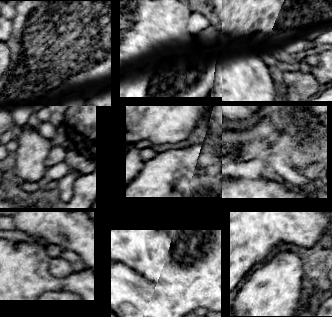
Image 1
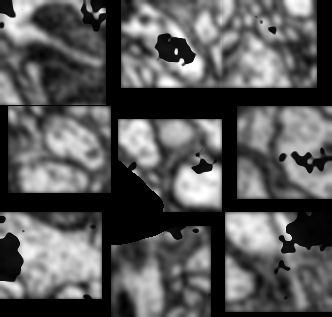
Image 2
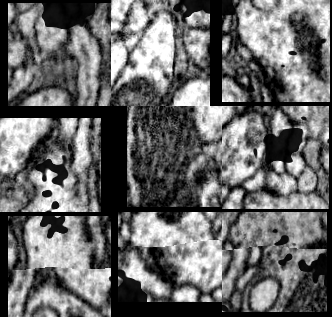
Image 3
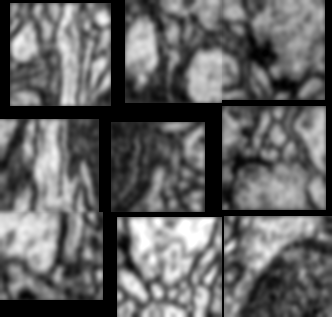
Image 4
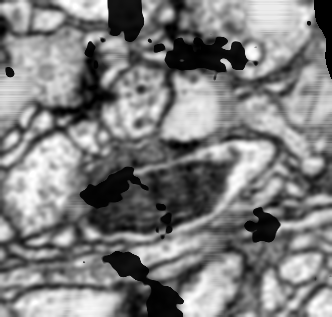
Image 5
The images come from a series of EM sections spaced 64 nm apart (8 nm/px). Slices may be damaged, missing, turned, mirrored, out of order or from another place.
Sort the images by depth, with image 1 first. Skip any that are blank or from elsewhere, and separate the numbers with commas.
1, 2, 3, 4, 5

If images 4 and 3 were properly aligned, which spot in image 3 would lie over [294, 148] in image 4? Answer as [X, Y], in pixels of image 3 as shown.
[313, 181]

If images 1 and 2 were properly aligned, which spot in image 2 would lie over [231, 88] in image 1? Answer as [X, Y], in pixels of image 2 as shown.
[42, 183]

